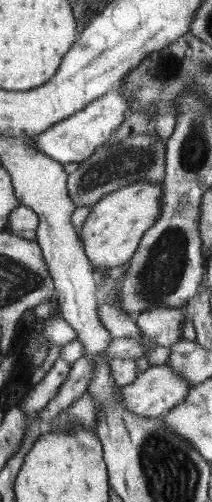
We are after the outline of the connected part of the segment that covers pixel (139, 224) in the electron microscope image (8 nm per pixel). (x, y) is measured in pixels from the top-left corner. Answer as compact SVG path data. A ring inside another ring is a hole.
M139 182L122 187L108 195L104 195L96 202L88 215L84 216L84 223L80 227L80 239L84 241L88 259L98 267L116 267L132 261L136 250L143 241L144 234L150 231L162 216L163 207L162 184Z

